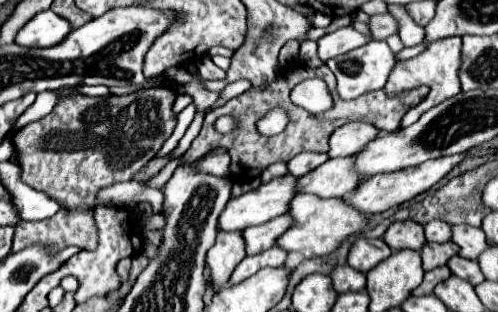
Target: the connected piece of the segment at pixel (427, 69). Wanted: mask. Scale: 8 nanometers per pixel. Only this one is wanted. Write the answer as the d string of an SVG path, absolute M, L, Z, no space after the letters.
M459 36L437 40L437 42L429 44L427 50L421 52L419 56L395 64L395 68L393 68L391 74L389 74L387 84L383 86L383 90L385 90L389 96L397 96L399 92L413 90L413 88L419 88L419 86L423 85L431 88L429 96L427 96L421 104L413 106L413 108L407 112L407 116L403 116L401 128L411 126L413 122L419 120L419 116L421 116L423 112L427 112L429 108L441 104L443 100L449 100L451 96L457 96L457 94L461 92L461 86L459 86L459 64L461 64L461 38L459 38Z

